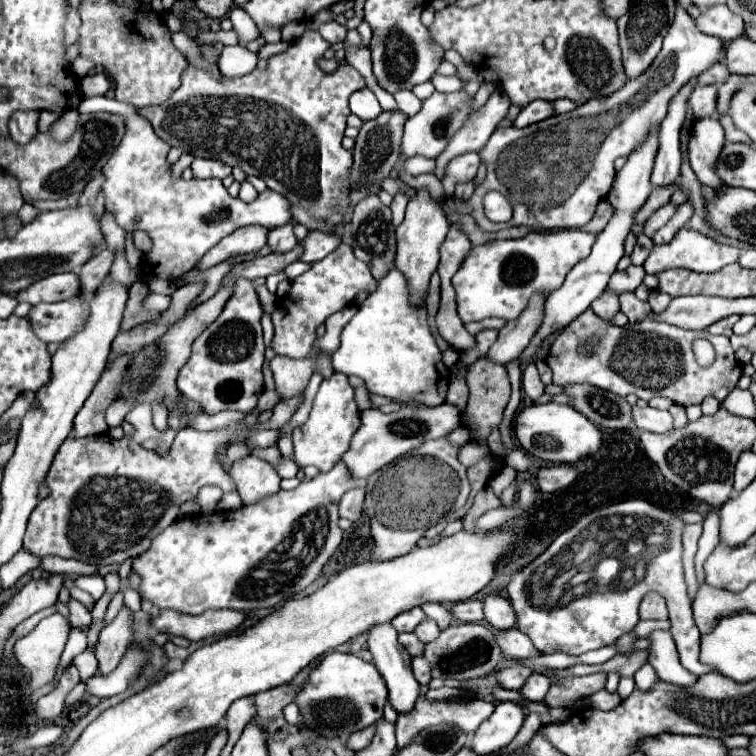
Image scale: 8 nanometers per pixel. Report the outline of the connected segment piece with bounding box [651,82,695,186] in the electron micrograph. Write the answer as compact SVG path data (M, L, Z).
M687 82L677 96L669 102L669 114L659 130L659 150L655 156L655 166L651 174L653 186L667 186L677 182L679 166L681 166L681 128L687 116L689 96L695 84Z

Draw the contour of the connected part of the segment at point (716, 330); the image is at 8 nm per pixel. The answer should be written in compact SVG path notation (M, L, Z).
M733 314L733 316L727 316L725 320L719 320L719 322L715 322L715 324L711 324L707 330L711 332L711 334L723 334L723 336L731 336L733 334L733 324L739 320L739 316L737 314Z

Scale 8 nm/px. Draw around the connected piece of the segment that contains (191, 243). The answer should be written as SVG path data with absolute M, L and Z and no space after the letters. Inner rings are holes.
M93 96L83 98L79 108L83 108L83 112L105 110L109 114L123 116L125 120L125 136L101 170L105 178L103 194L105 210L113 214L115 222L123 230L143 230L153 242L151 250L143 256L143 262L149 264L141 266L143 280L153 280L155 276L161 280L181 278L203 258L209 248L241 226L257 224L271 230L291 220L289 200L285 200L279 192L265 190L253 202L243 202L239 198L231 198L217 178L173 178L173 166L167 162L167 152L171 146L155 134L149 120L141 118L135 106L107 96Z

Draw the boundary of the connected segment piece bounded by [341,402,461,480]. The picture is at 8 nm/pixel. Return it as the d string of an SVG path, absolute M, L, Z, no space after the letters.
M447 402L441 406L435 406L435 408L419 408L419 410L403 406L401 410L397 410L393 414L383 414L379 408L369 408L369 410L361 412L361 426L353 434L351 446L345 452L345 456L341 456L341 460L345 462L345 466L349 468L349 474L353 478L357 478L357 480L369 478L373 472L381 470L391 460L403 456L405 452L411 452L425 440L435 440L439 436L453 432L459 424L461 424L459 408L453 404L447 404Z

